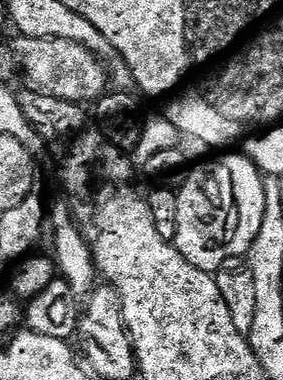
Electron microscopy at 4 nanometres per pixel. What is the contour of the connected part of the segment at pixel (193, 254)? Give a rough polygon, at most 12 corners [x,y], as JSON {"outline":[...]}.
{"outline":[[240,153],[195,168],[176,249],[217,273],[252,252],[262,172]]}

